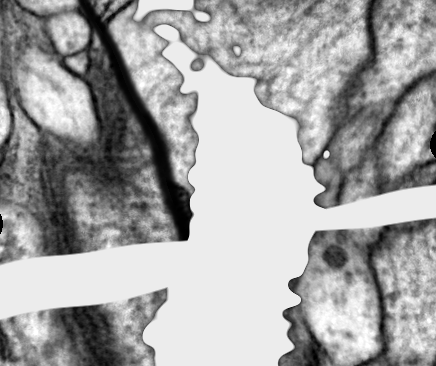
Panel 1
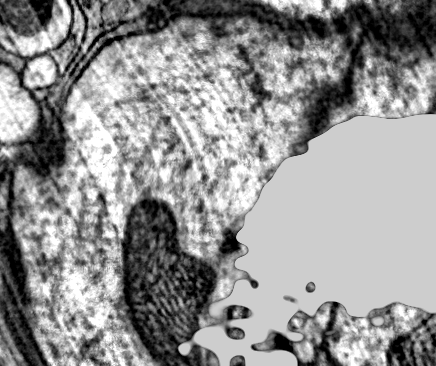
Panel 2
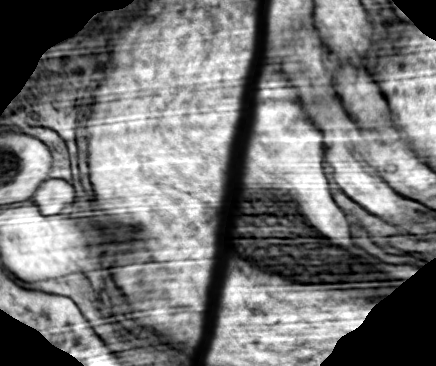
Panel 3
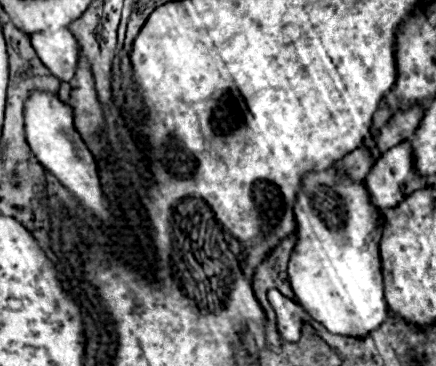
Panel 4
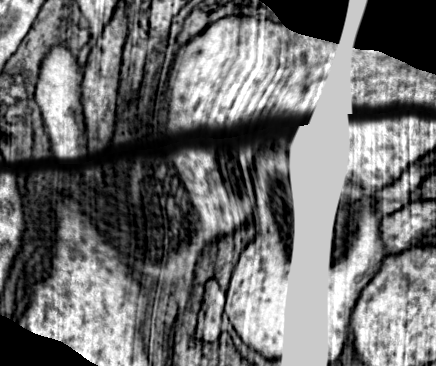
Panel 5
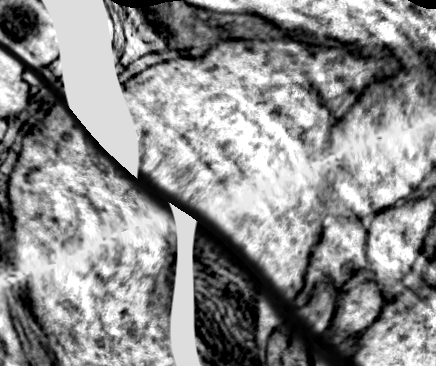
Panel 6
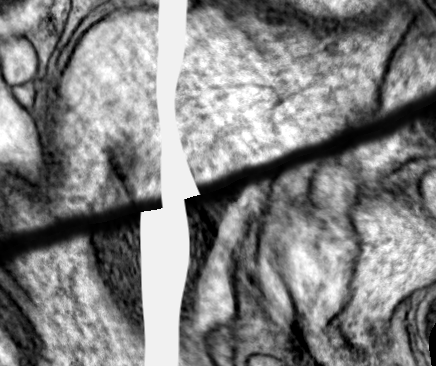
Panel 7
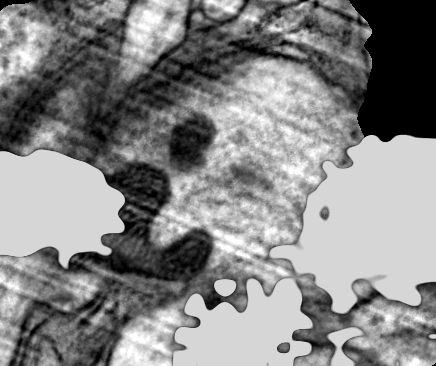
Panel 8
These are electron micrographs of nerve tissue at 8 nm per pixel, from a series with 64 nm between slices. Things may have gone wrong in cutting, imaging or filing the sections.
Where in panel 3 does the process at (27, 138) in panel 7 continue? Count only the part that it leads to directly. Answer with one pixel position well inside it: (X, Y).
(32, 245)

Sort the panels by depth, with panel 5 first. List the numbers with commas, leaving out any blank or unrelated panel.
5, 4, 8, 1, 7, 2, 3, 6

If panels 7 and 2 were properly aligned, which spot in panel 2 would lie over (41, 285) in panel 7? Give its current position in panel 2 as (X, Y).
(66, 338)

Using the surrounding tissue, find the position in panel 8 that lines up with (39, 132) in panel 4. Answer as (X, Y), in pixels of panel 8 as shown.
(147, 15)

